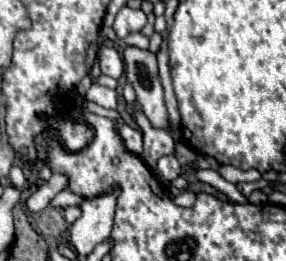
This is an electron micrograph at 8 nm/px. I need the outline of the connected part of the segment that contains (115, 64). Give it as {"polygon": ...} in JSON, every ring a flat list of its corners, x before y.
{"polygon":[[105,47,101,51,101,71,103,75,109,75,113,79,121,79,121,75,125,73,125,63,117,47]]}

